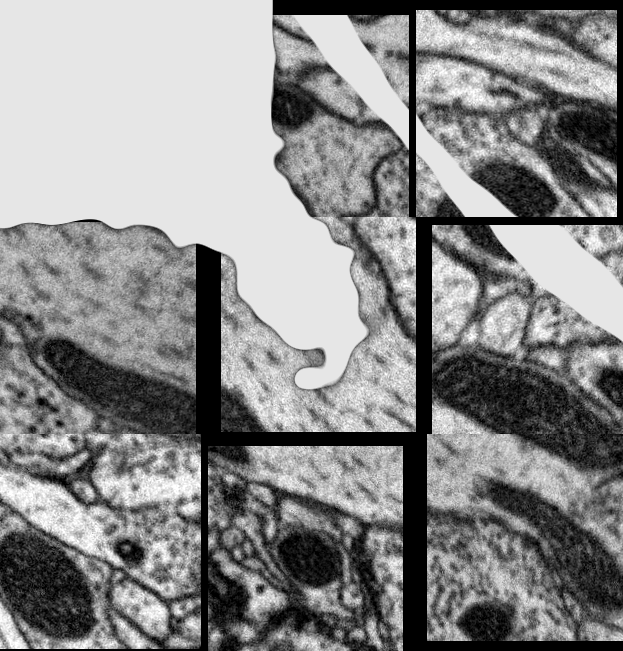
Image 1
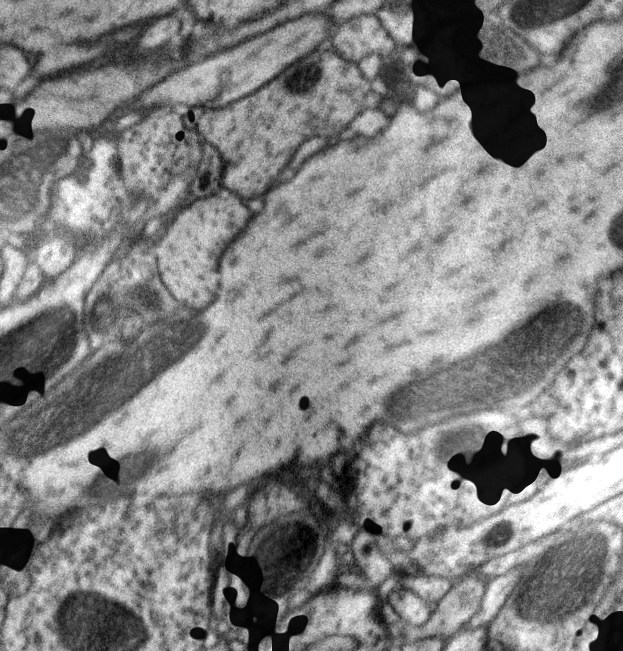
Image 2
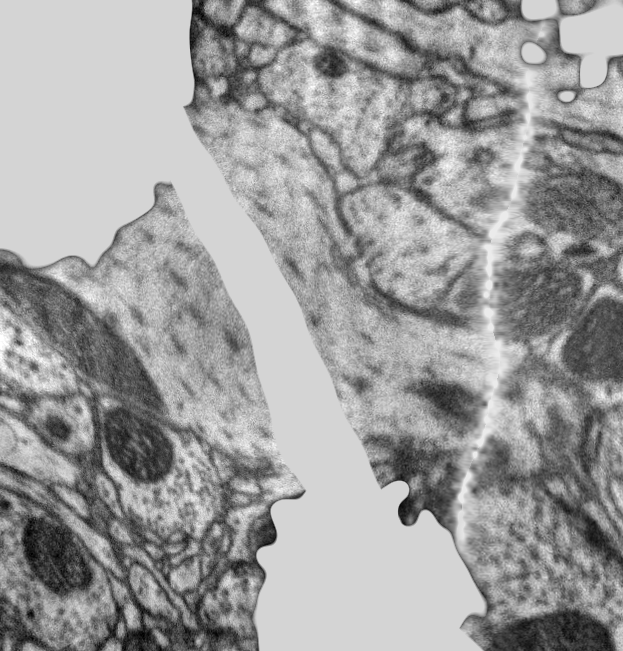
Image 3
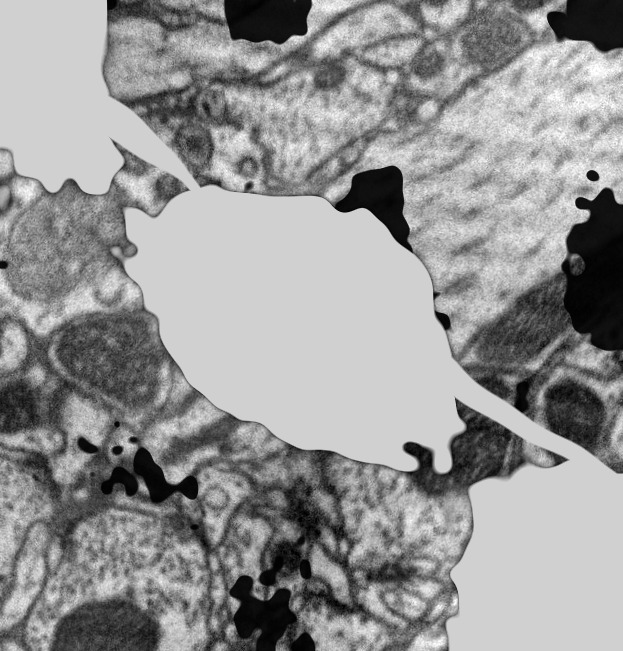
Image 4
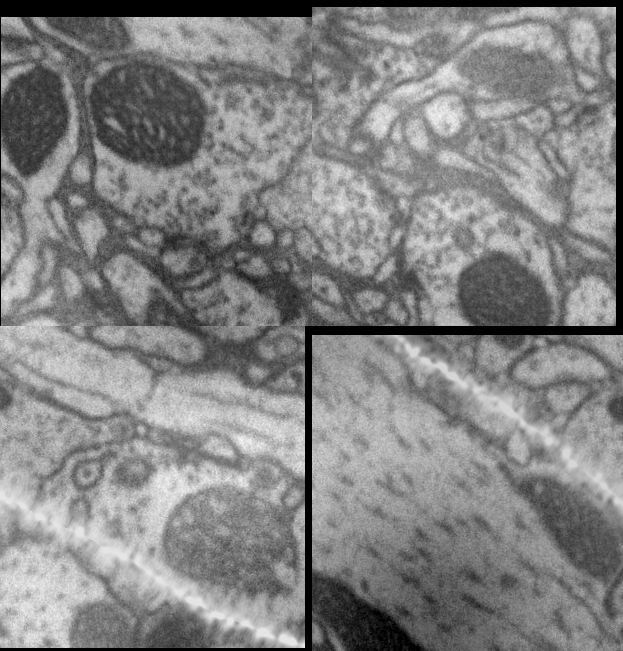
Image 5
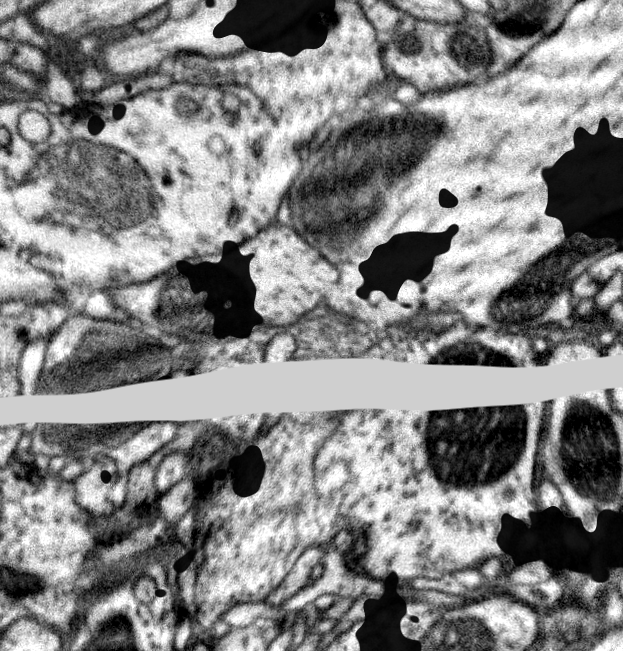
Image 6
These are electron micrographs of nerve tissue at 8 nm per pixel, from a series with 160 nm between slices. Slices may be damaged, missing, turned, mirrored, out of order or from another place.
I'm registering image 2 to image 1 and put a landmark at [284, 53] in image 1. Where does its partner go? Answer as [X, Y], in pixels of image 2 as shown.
[304, 18]

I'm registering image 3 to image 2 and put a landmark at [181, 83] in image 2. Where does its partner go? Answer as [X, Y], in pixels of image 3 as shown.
[462, 62]

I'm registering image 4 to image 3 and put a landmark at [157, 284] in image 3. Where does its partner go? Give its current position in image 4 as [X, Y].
[439, 274]

